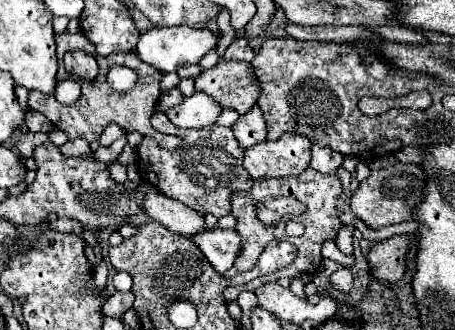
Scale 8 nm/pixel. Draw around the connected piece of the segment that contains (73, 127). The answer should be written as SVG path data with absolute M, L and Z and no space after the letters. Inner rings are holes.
M132 50L132 52L120 52L120 54L112 54L112 56L100 56L100 70L104 70L104 82L94 82L94 84L88 84L84 82L82 84L82 92L80 92L80 98L66 106L66 104L60 104L54 94L42 94L42 92L30 92L28 96L28 108L30 110L36 110L40 114L44 114L58 130L62 130L68 140L74 140L74 138L84 138L86 142L96 142L104 128L110 126L110 124L118 124L122 130L126 132L140 132L144 136L152 136L162 148L174 152L176 146L182 144L180 138L176 136L166 136L166 134L160 134L152 128L150 124L150 114L152 114L152 108L160 96L160 80L162 80L162 72L160 70L154 70L152 66L144 64L138 54ZM112 64L122 64L122 66L128 66L132 68L136 74L138 74L138 80L136 80L136 86L128 92L122 92L118 94L108 82L106 82L106 72Z

